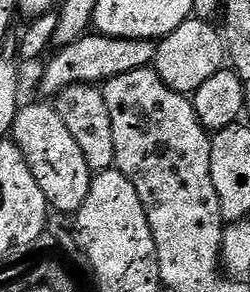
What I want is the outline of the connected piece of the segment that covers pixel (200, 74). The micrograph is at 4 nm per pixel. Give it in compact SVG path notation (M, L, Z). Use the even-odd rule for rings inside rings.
M199 16L187 18L174 32L156 42L156 61L154 69L157 76L174 92L185 96L196 93L214 72L225 69L226 43L224 35L208 22L203 22Z

